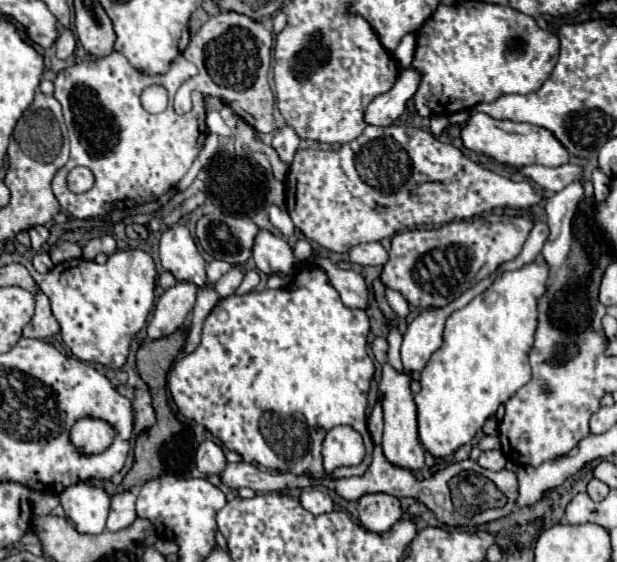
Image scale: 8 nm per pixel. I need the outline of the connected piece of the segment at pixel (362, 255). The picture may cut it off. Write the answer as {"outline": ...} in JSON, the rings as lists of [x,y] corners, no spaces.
{"outline":[[[363,243],[355,245],[349,251],[349,261],[357,265],[385,265],[389,259],[389,251],[381,243]]]}

